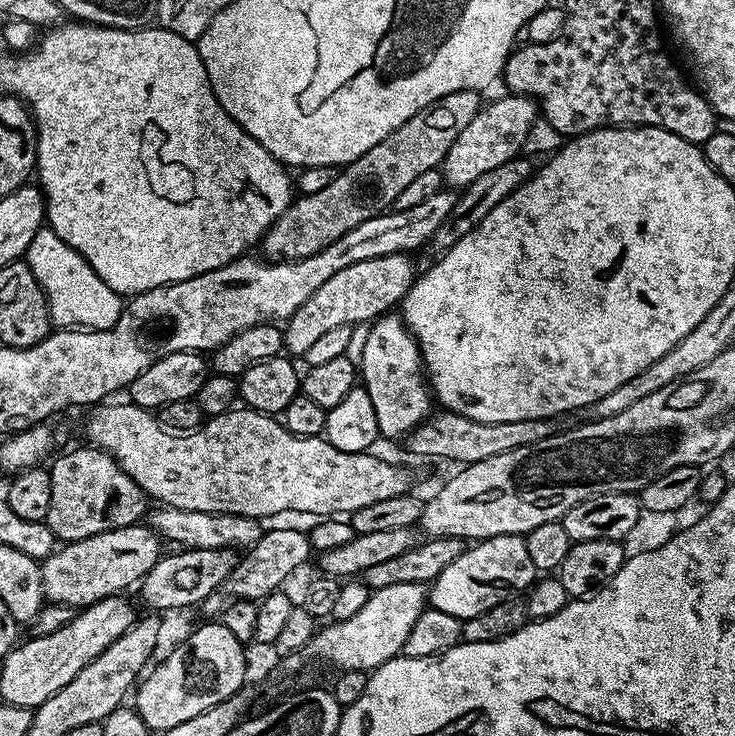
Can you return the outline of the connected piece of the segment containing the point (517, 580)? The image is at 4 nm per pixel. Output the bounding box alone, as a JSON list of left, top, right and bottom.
[428,536,537,622]

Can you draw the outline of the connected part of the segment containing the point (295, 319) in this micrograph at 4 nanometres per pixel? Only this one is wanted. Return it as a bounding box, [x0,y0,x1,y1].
[284,252,418,358]

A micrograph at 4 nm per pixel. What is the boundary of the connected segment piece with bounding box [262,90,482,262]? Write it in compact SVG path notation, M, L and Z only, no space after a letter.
M458 90L438 98L436 104L426 106L414 118L402 122L378 146L370 146L362 158L343 165L336 177L324 187L309 196L297 195L288 209L265 230L262 237L263 259L269 262L291 262L310 258L318 250L326 250L330 242L338 242L342 234L362 226L366 218L374 218L393 207L398 194L415 182L426 170L434 170L443 165L454 138L474 122L474 114L482 107L480 92Z

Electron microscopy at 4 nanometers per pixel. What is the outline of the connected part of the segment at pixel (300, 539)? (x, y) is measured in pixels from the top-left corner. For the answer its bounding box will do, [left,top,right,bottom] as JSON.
[222,528,313,602]

